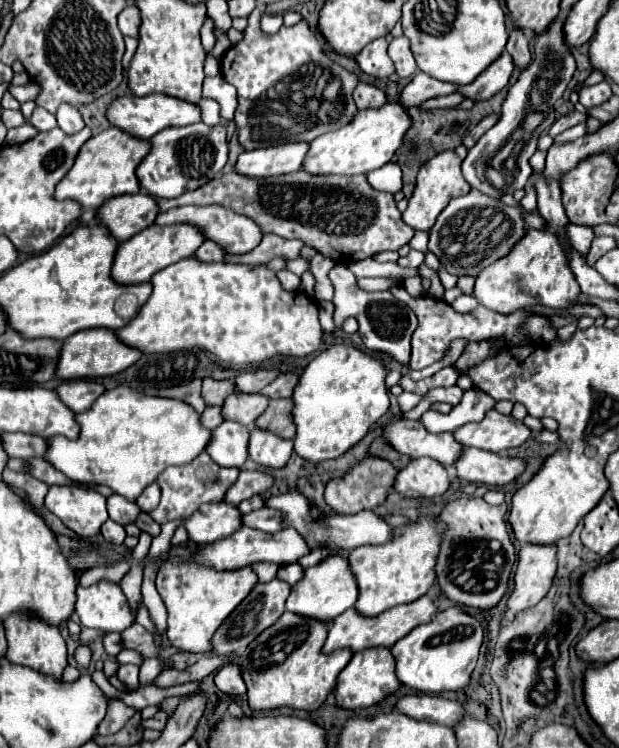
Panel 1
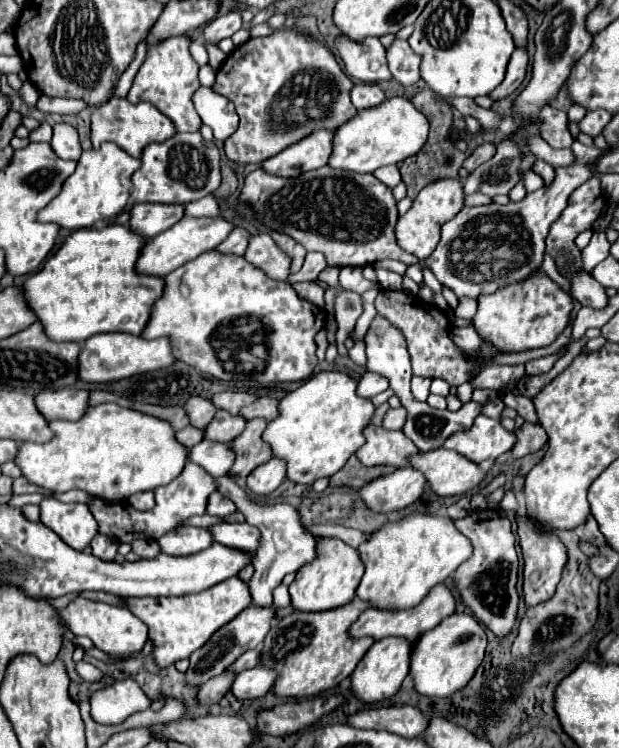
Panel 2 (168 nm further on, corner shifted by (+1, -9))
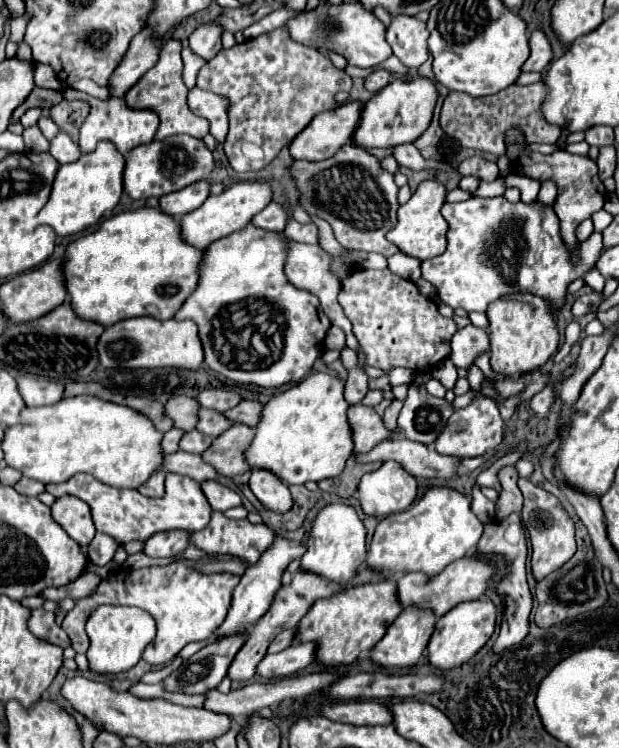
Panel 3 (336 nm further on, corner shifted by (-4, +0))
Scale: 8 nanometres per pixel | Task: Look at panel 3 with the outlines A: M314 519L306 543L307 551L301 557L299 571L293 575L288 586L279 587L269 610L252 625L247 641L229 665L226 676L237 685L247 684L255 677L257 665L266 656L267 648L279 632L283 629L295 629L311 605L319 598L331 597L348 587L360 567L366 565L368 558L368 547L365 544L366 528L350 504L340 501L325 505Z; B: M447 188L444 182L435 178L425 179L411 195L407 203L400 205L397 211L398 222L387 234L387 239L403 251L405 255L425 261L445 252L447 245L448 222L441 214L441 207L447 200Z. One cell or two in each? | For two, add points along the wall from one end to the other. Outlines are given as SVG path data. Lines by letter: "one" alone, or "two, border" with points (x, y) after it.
A: two, border (299, 570), (313, 572), (337, 583), (342, 588)
B: one

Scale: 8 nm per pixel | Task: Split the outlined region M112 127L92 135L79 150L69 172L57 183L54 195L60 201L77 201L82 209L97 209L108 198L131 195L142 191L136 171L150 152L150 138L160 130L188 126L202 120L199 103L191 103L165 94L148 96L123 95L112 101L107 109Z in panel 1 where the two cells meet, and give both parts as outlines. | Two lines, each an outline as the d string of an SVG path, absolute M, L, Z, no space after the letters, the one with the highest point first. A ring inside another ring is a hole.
M160 93L141 97L134 95L117 97L107 109L107 119L111 121L112 127L121 128L124 132L145 140L150 140L160 130L188 126L191 123L197 123L202 120L199 103L191 103L188 100Z
M110 127L92 135L79 150L69 172L57 183L54 195L60 201L77 201L82 209L97 209L108 198L142 191L136 171L149 154L151 141L137 138L121 128Z

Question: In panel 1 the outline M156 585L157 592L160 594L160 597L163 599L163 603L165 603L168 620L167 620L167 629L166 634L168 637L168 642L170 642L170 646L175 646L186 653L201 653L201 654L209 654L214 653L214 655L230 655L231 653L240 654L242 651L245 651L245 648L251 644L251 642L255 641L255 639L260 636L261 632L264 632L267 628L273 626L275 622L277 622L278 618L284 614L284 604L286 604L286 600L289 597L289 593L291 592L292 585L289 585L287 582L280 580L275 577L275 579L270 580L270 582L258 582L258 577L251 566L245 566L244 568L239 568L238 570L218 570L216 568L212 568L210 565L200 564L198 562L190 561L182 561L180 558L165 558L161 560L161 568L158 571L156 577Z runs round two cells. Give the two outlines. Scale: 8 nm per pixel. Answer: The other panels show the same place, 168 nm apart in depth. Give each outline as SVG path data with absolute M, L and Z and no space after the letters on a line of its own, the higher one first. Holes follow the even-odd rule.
M180 558L161 560L156 577L157 592L165 603L168 620L166 634L170 646L186 653L214 653L214 635L249 592L258 583L251 566L238 570L218 570L198 562L182 561Z
M277 577L270 582L255 584L243 603L239 604L234 612L231 612L223 622L222 627L219 627L218 631L215 632L214 655L230 655L234 652L240 654L245 651L245 648L255 641L261 632L273 626L278 618L284 614L284 604L286 604L291 588L292 585Z

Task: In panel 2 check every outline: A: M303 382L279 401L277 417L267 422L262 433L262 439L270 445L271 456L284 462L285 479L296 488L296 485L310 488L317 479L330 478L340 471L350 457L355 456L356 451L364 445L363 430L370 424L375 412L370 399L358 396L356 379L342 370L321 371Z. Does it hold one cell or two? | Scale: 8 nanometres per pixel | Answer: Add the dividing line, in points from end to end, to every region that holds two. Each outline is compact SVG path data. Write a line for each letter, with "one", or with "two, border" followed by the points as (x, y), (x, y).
A: one

